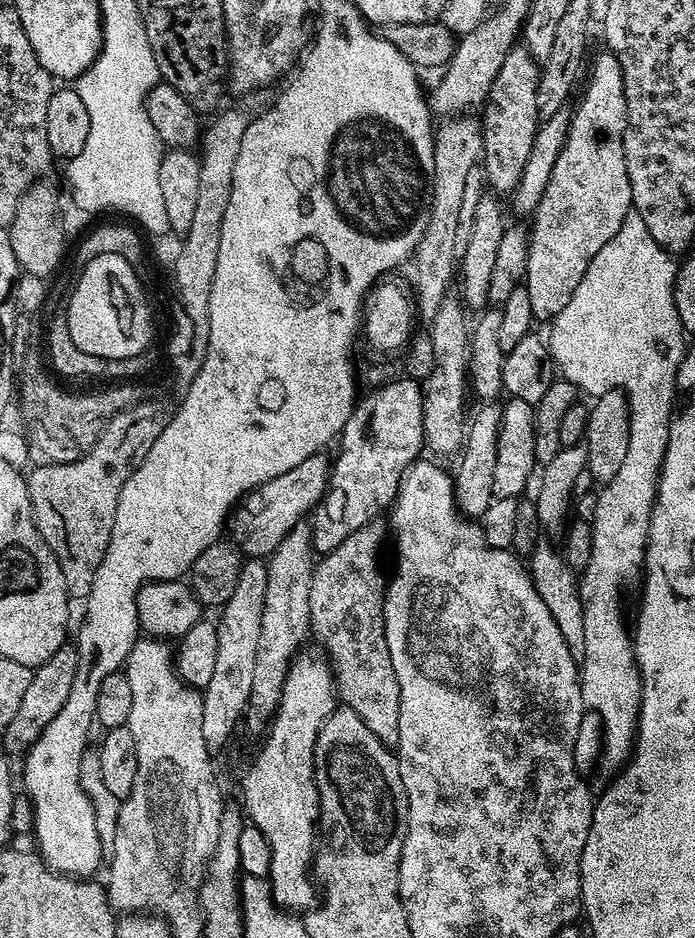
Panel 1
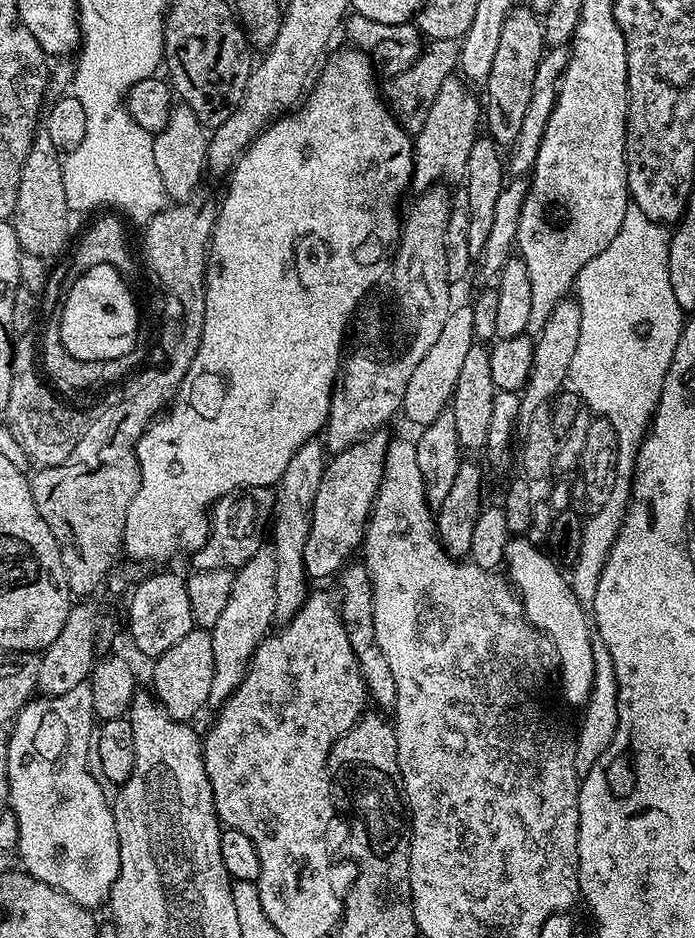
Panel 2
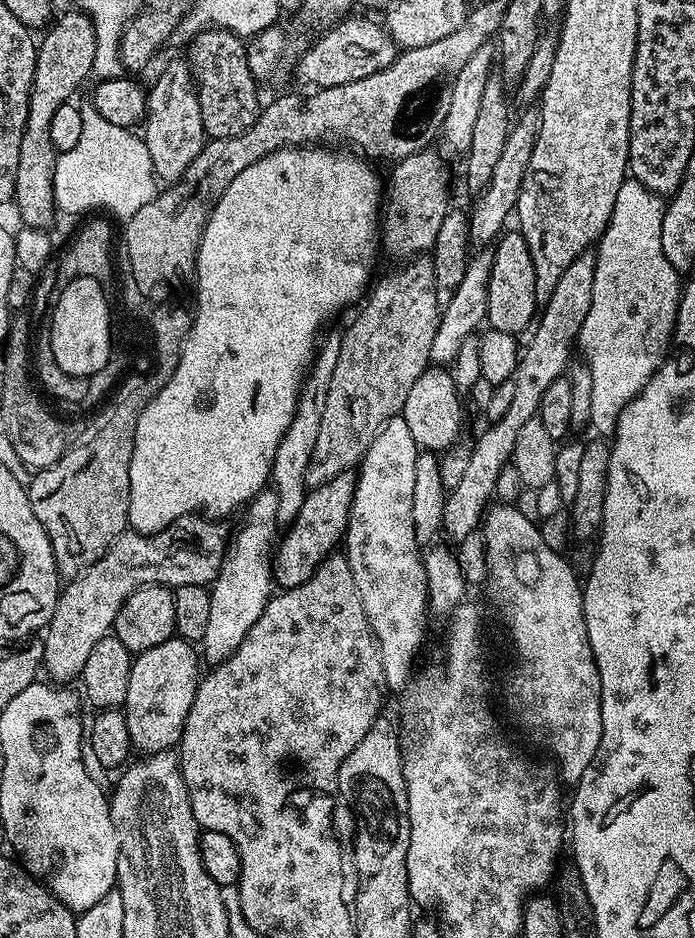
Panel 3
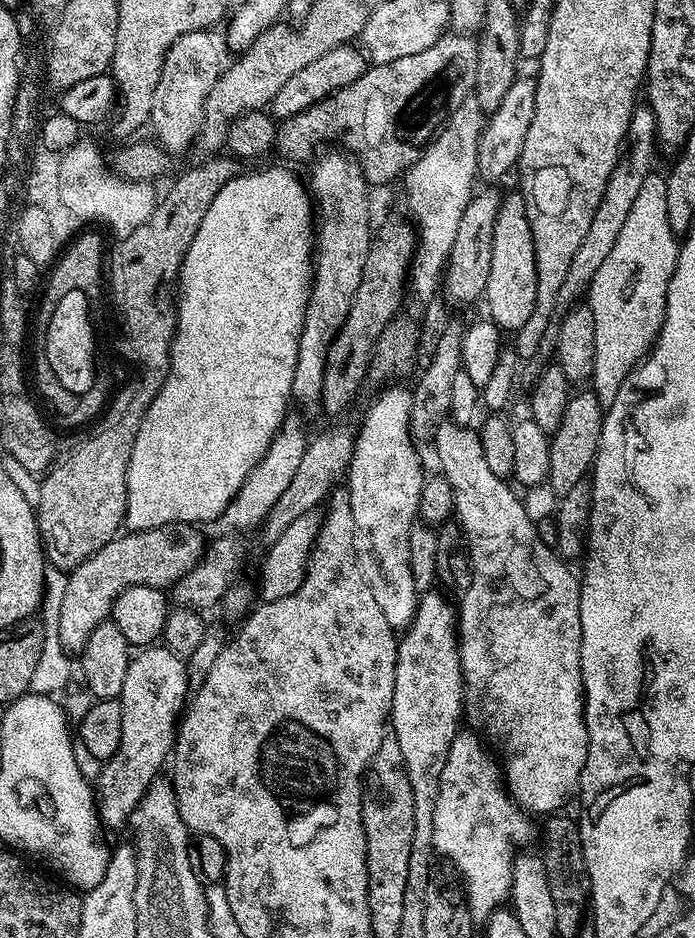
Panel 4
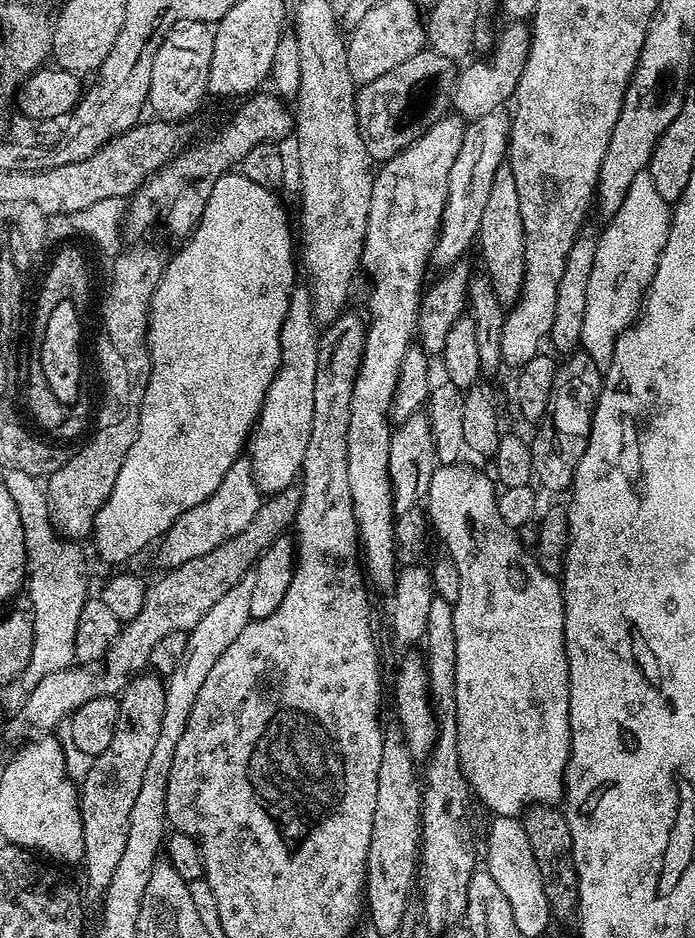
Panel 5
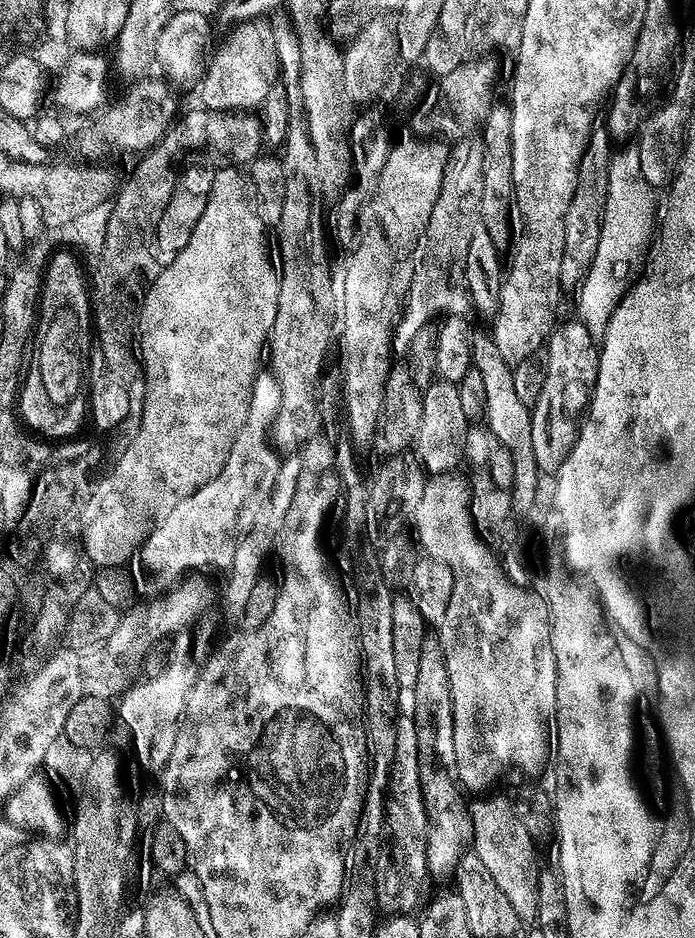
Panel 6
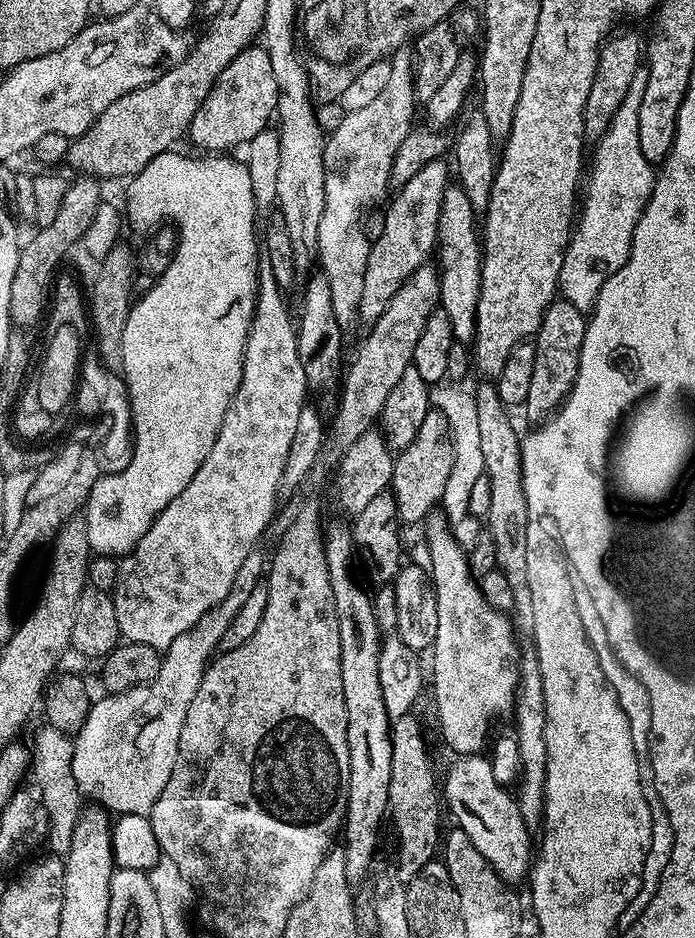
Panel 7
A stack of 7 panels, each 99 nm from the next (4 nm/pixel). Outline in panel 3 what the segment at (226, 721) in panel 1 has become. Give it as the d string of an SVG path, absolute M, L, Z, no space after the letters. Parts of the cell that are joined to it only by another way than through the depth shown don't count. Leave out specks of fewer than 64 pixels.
M275 490L260 492L248 501L243 512L244 521L241 522L240 529L234 532L224 565L220 568L218 578L210 586L210 619L206 625L206 638L202 641L202 656L212 666L223 664L238 650L238 646L242 646L274 595L272 565L274 545L278 540L278 494Z

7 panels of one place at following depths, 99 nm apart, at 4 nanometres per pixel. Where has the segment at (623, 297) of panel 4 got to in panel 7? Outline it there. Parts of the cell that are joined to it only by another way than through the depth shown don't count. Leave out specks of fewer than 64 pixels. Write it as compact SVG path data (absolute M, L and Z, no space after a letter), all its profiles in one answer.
M640 70L630 84L622 104L618 106L613 120L605 133L595 141L596 153L591 153L592 173L587 173L586 188L588 193L583 193L582 207L578 212L578 219L574 224L574 231L568 241L568 249L562 262L560 271L559 295L569 300L579 312L588 314L594 305L598 294L604 285L604 277L622 270L622 266L628 261L628 255L632 249L632 235L634 226L638 226L638 218L642 218L646 202L652 193L652 187L656 185L656 172L654 165L642 154L642 145L638 142L638 106L642 106L642 94L646 90L648 81L647 71Z

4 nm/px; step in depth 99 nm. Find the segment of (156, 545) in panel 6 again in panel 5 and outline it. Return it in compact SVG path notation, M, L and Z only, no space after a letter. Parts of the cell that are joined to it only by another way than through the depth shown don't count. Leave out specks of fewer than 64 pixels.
M251 459L236 460L234 466L230 466L230 470L226 470L226 478L222 478L222 486L218 486L218 490L214 490L214 494L210 494L210 498L206 502L181 514L172 523L170 530L164 533L158 544L161 562L164 563L164 566L175 566L190 558L202 558L202 554L210 554L210 550L214 550L219 544L224 544L230 538L242 534L242 530L246 530L246 526L250 526L250 522L254 522L254 514L258 514L261 503L262 493L259 486L256 485L256 479L252 473Z

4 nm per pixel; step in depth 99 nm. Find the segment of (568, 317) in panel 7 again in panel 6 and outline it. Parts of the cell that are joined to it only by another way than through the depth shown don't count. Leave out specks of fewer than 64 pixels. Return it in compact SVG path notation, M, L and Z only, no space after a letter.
M579 318L557 323L542 349L544 381L538 398L531 405L530 438L534 442L534 458L541 473L558 468L568 456L576 440L578 425L585 415L592 387L596 384L596 367L600 361L593 332Z

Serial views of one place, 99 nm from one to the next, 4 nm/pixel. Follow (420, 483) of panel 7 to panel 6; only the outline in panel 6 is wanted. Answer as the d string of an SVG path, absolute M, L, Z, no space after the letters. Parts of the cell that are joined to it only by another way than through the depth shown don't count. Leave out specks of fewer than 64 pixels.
M433 379L419 397L422 402L422 422L418 426L416 436L411 442L411 451L416 451L420 459L419 467L428 476L437 478L456 470L466 456L468 447L468 412L464 409L464 396L460 393L460 384L451 384L449 380Z

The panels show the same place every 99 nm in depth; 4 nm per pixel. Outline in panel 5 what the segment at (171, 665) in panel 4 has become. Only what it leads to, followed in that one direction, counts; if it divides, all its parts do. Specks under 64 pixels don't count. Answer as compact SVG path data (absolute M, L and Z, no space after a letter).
M137 674L128 681L127 688L119 697L122 722L114 730L114 742L110 742L110 746L101 756L93 759L90 774L86 774L86 778L79 785L79 805L85 840L82 868L85 878L88 879L89 890L96 894L103 893L104 889L110 886L110 878L114 878L114 870L118 870L118 862L126 850L126 837L130 835L130 810L134 810L134 801L138 799L146 765L150 762L150 754L154 754L154 746L162 730L162 716L166 710L165 687L165 681L156 674Z

